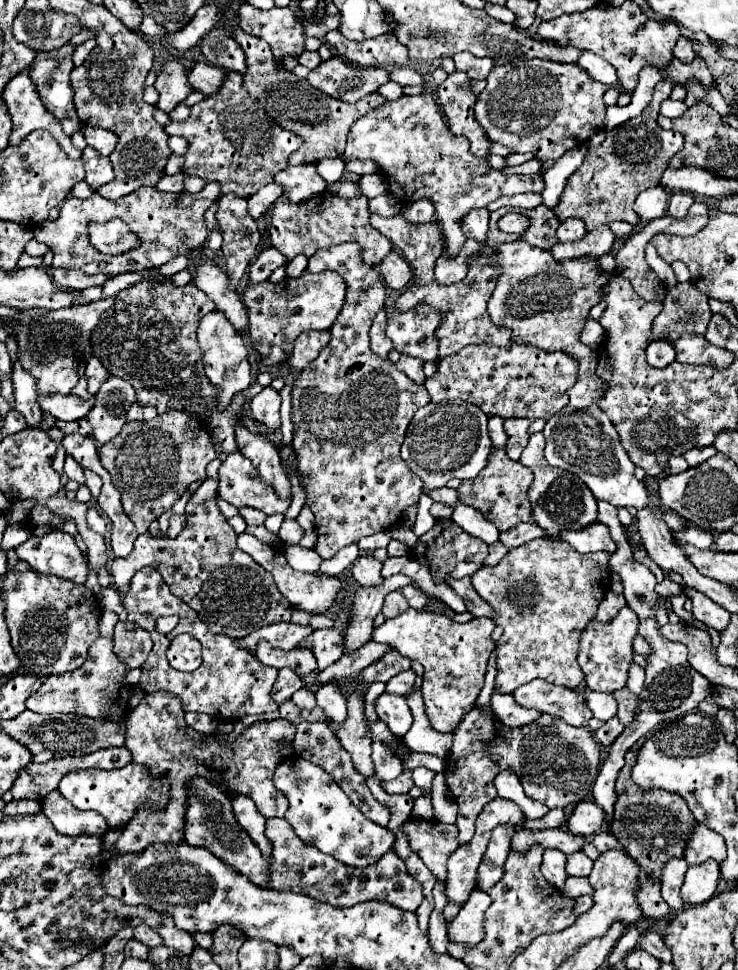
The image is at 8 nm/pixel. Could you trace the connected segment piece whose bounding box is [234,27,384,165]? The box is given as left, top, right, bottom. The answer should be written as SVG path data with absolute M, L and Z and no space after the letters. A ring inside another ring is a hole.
M240 27L234 29L234 39L240 43L242 51L246 53L246 73L244 73L244 89L250 93L252 99L256 99L260 105L264 105L268 117L272 117L278 125L284 129L298 133L304 143L298 151L294 151L288 159L288 165L304 165L304 163L316 163L326 157L344 157L346 139L352 123L366 115L370 109L380 107L384 103L384 97L380 93L372 93L358 103L344 103L340 99L332 99L324 95L322 91L310 87L308 81L298 79L294 73L286 71L284 67L276 67L276 59L264 43L264 39L256 39L248 33L244 33Z

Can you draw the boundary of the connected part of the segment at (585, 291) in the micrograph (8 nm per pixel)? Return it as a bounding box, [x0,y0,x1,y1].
[488,241,608,409]

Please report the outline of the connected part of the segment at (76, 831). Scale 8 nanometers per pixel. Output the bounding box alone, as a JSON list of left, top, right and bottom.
[42,789,108,835]

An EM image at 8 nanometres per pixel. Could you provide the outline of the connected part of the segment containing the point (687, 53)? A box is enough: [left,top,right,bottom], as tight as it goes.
[674,37,696,63]

